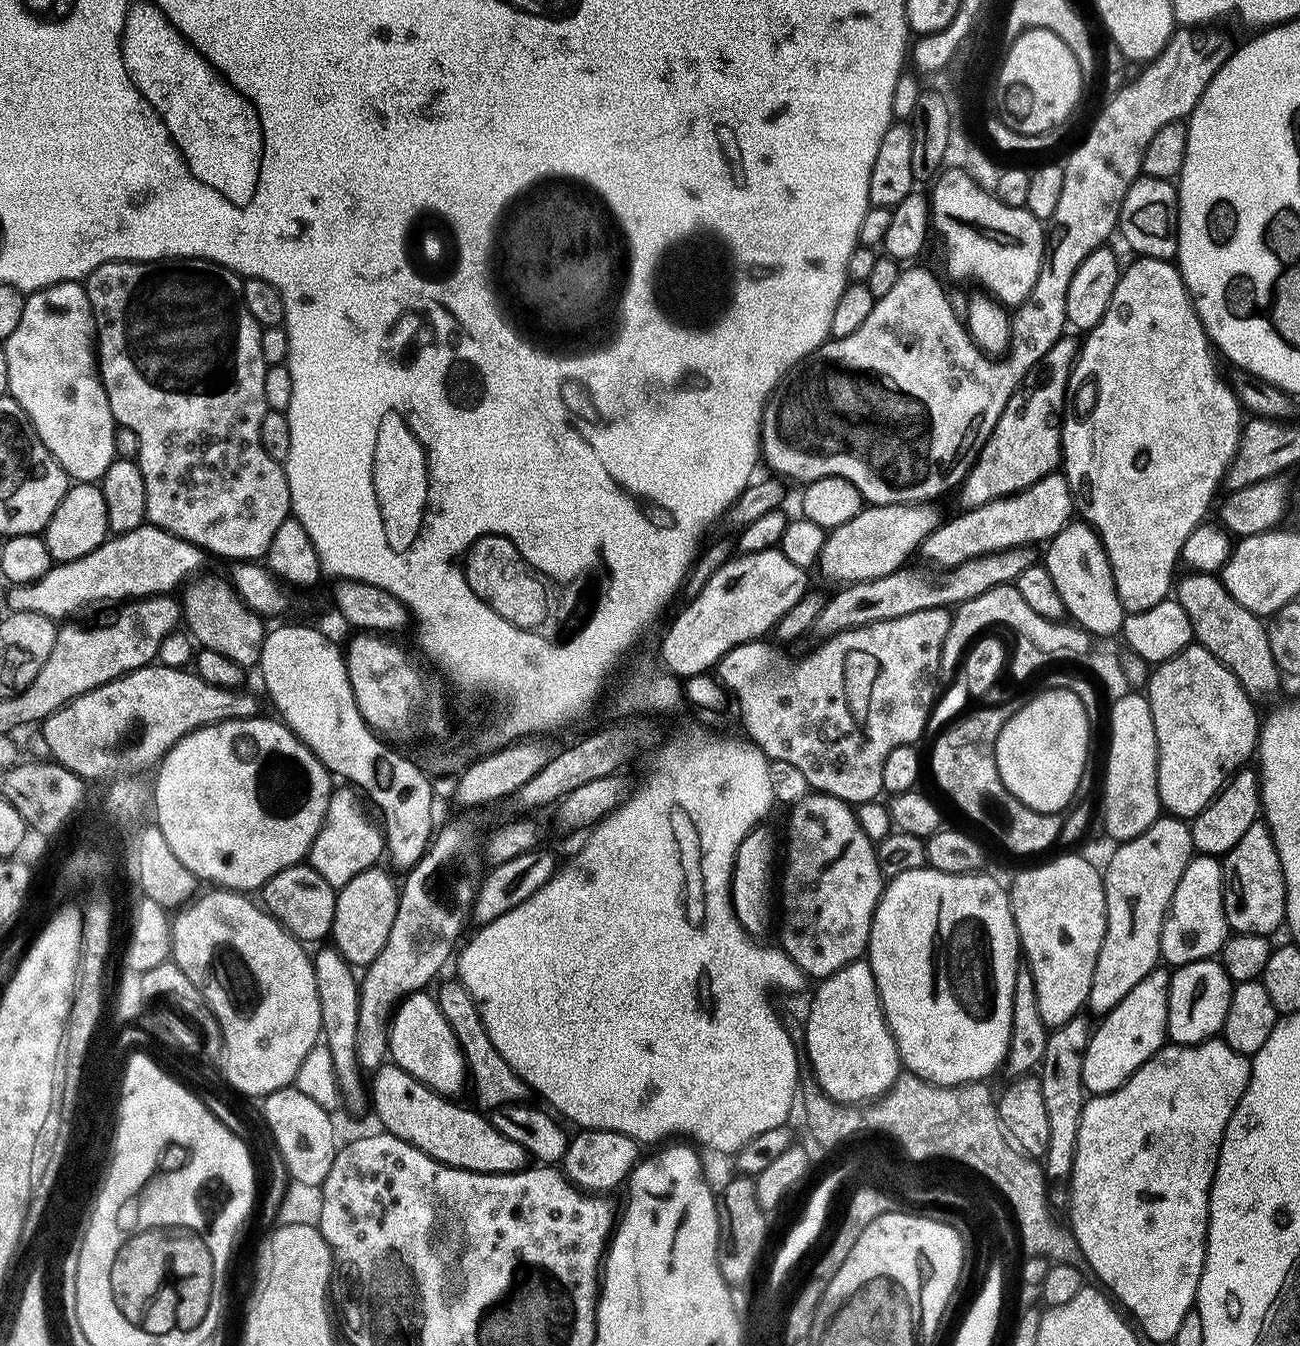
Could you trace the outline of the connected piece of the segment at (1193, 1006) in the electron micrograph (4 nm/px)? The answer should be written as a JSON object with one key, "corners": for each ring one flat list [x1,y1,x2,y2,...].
{"corners":[[1213,958,1194,962,1172,972,1170,1006,1168,1007,1168,1039,1173,1044,1205,1044,1221,1035,1230,1014,1234,985,1223,963]]}

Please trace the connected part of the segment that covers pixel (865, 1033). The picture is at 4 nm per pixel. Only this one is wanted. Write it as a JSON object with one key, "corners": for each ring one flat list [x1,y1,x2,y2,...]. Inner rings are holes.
{"corners":[[867,959,855,960,850,966,838,970,838,974,834,974,829,980,823,981,817,988,820,989,817,990,816,997,812,1000,812,1009,808,1012,808,1037,806,1037,806,1043,808,1046,808,1063,812,1065,812,1073,816,1075,816,1081,820,1084,820,1089,822,1089,831,1100,837,1100,839,1104,863,1106,879,1100,880,1097,887,1095,890,1089,895,1086,896,1080,902,1074,902,1065,896,1040,892,1037,888,1019,884,1016,884,1007,880,1001,878,982,874,978,874,970,871,964,868,963]]}

